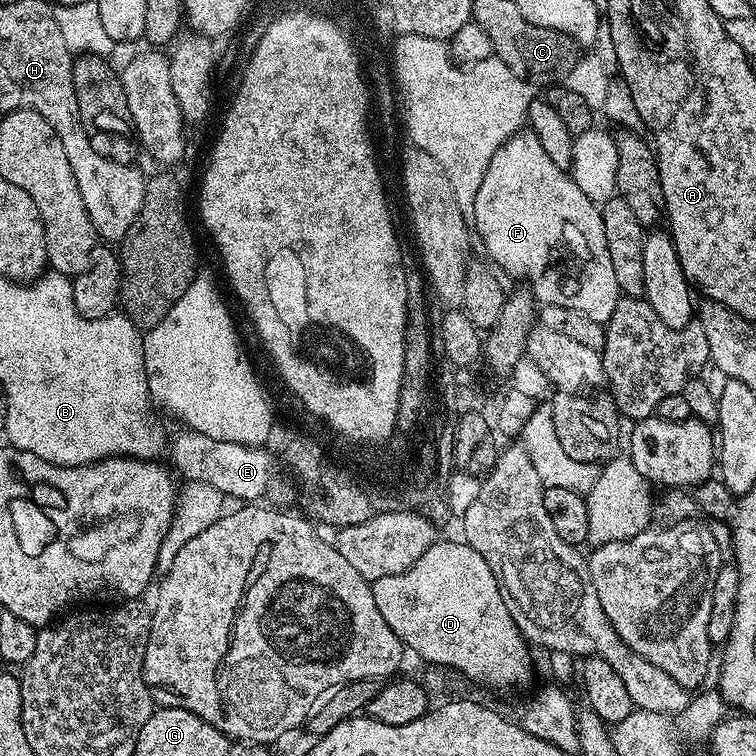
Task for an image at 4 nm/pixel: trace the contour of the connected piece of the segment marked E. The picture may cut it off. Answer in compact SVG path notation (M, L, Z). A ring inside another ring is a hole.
M183 430L183 431L184 432L180 432L177 434L176 441L174 441L173 444L171 441L170 452L172 448L172 464L173 465L171 464L171 467L175 469L177 473L179 473L178 471L180 471L181 474L184 475L183 479L185 481L193 480L194 482L206 482L206 486L214 486L216 487L216 489L222 490L222 494L224 495L224 497L232 499L232 496L233 496L234 499L240 500L236 502L263 501L260 499L262 499L263 496L266 495L267 492L270 491L271 488L274 487L275 484L279 482L281 465L278 463L278 460L277 460L278 465L276 465L276 460L274 457L271 456L270 453L267 452L269 450L267 447L261 446L259 448L247 448L246 446L242 446L241 444L235 444L234 442L222 442L221 440L215 440L214 438L210 438L209 436L207 436L206 434L202 434L201 432L194 432L191 430Z

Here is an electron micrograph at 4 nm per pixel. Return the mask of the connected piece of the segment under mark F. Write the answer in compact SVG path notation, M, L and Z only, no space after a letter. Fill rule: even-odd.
M531 130L515 132L490 158L470 220L488 251L487 259L493 265L521 264L520 272L541 305L566 306L607 325L622 293L606 250L600 208L542 150Z

